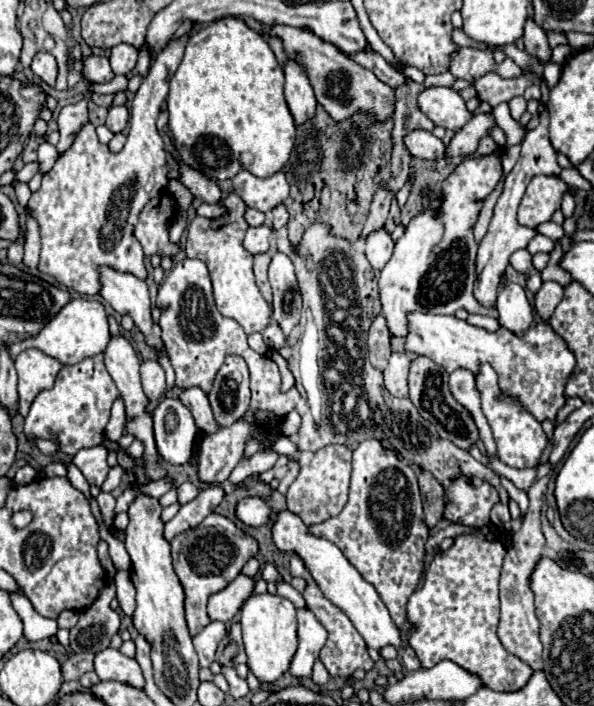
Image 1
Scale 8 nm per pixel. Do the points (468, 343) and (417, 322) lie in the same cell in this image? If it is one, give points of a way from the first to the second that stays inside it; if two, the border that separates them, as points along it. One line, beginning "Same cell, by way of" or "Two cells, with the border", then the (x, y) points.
Same cell, by way of (467, 342), (453, 347), (443, 334)

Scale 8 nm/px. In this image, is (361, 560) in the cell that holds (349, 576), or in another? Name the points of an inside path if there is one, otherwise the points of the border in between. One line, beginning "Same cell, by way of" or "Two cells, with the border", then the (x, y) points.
Two cells, with the border (313, 534), (333, 542), (340, 548), (348, 562), (360, 572), (362, 578), (372, 584), (378, 591), (378, 596), (380, 596), (390, 613)

